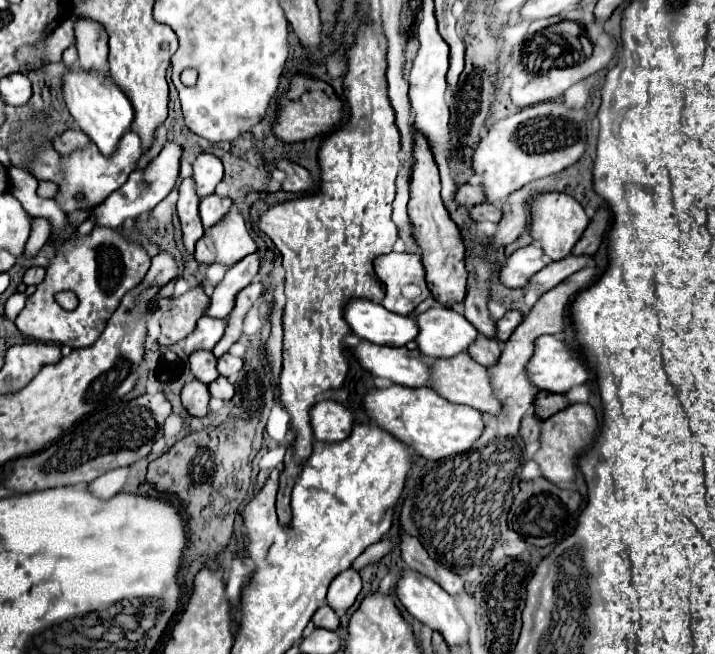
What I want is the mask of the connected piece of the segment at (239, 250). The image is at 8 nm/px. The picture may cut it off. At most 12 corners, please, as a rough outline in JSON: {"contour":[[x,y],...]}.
{"contour":[[234,207],[204,231],[194,259],[230,267],[256,253],[242,215]]}

